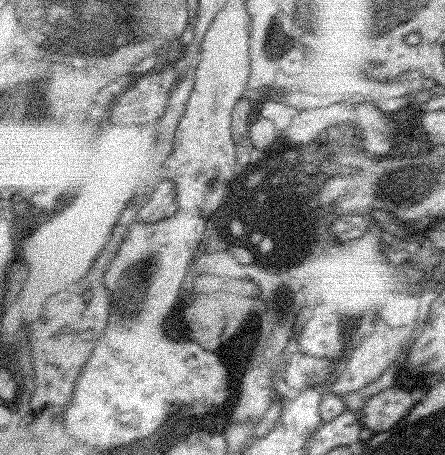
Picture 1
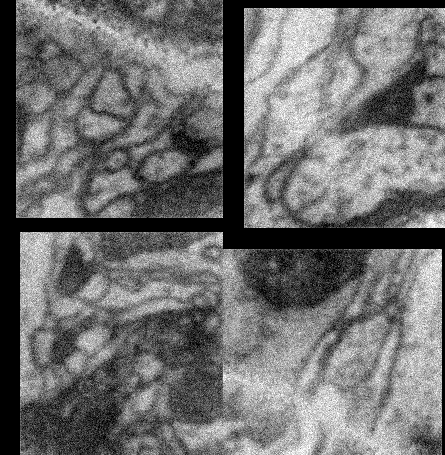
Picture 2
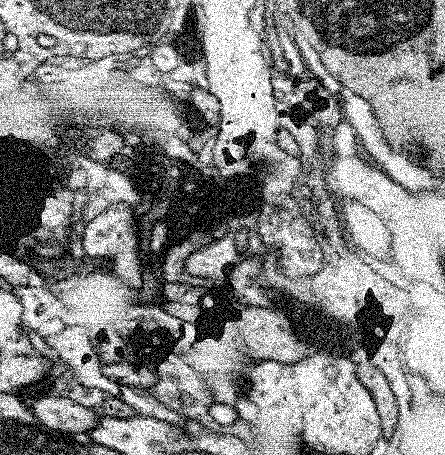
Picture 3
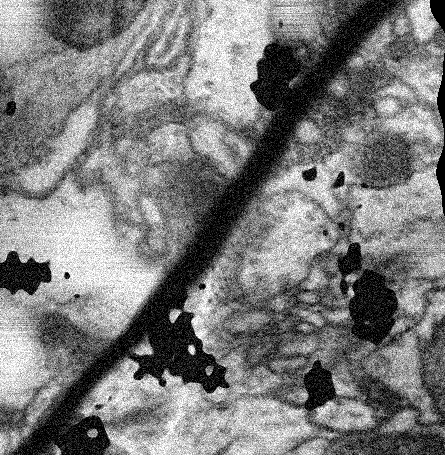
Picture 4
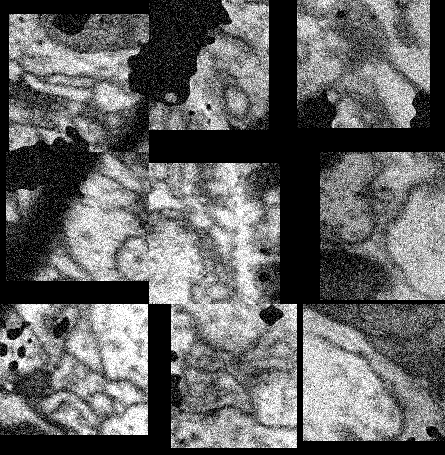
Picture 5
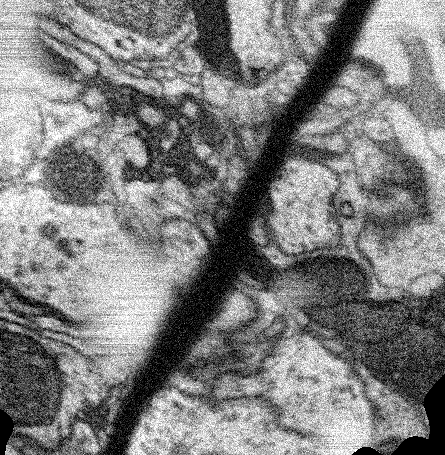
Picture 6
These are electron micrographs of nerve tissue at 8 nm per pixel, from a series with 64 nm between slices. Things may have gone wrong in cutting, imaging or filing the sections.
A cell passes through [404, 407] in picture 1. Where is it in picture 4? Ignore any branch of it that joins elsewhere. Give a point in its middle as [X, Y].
[345, 415]

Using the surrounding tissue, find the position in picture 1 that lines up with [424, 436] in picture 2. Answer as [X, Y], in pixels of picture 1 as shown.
[203, 168]

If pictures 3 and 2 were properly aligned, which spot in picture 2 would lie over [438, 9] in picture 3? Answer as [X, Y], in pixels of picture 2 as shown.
[232, 254]

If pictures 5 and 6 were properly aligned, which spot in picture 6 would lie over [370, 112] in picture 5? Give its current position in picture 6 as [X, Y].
[364, 150]

